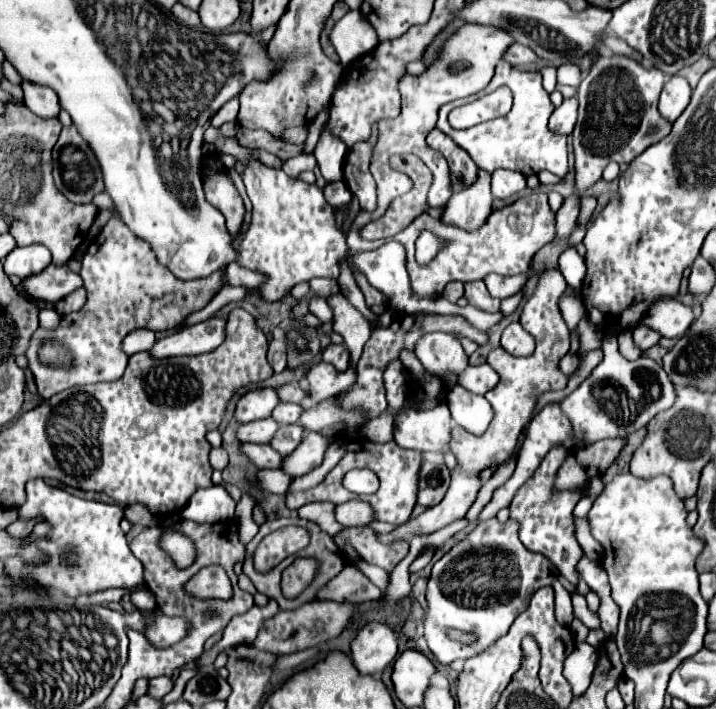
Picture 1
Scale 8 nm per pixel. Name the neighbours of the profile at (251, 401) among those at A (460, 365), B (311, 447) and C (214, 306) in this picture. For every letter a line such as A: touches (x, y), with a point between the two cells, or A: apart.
A: apart
B: apart
C: apart

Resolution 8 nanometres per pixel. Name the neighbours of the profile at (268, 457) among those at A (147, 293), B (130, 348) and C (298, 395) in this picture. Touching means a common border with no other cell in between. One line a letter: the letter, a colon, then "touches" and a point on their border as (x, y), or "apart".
A: apart
B: apart
C: apart

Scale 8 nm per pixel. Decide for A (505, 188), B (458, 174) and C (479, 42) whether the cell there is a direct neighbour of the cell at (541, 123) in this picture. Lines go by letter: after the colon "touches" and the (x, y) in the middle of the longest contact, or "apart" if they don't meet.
A: touches (510, 170)
B: touches (459, 146)
C: touches (493, 75)

